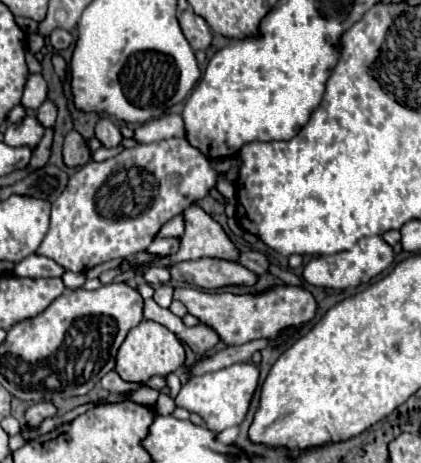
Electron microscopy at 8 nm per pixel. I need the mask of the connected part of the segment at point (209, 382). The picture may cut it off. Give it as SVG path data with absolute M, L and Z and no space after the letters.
M252 362L232 364L232 366L222 368L218 372L190 378L180 388L174 402L176 402L176 406L186 408L188 412L196 412L198 416L202 416L204 426L210 432L220 432L228 426L238 426L246 418L246 412L248 412L250 400L256 392L256 386L258 386L258 368Z

